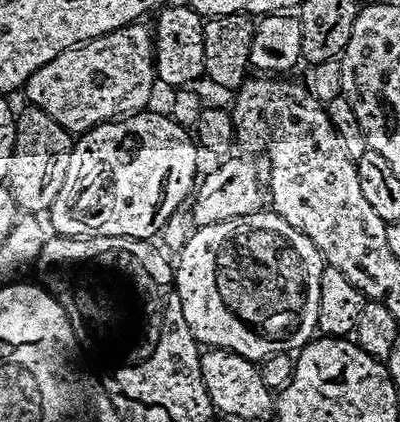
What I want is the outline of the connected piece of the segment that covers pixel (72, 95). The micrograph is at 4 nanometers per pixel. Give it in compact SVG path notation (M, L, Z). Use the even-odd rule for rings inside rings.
M138 21L121 27L110 35L102 35L99 39L90 39L88 43L76 47L68 47L59 57L55 57L47 65L25 82L23 94L32 106L45 112L49 118L63 125L71 133L84 133L100 123L107 123L124 116L126 113L137 113L150 106L149 98L153 95L155 84L155 39Z

